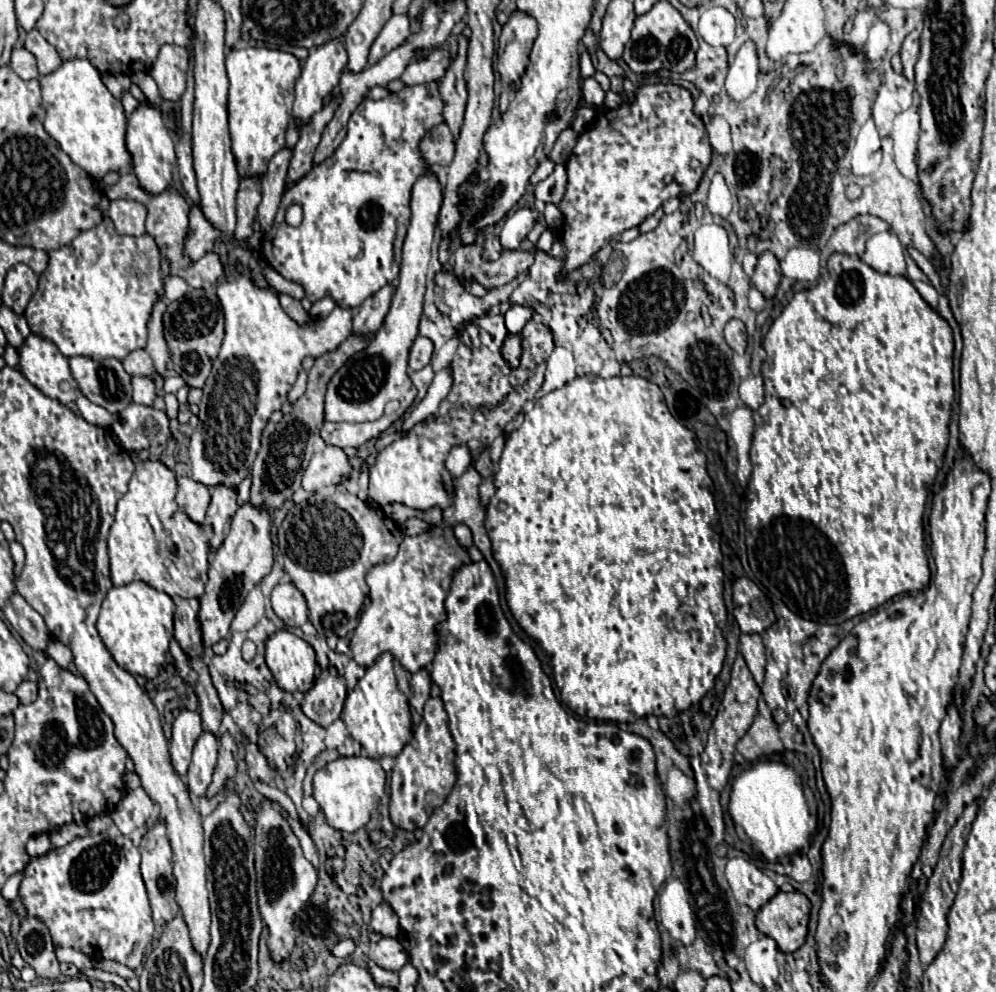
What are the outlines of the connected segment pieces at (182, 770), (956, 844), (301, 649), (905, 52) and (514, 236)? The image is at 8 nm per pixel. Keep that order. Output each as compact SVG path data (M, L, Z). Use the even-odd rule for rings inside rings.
M184 710L172 724L172 740L170 740L170 760L174 766L174 772L178 776L186 776L192 748L202 732L202 720L198 712Z
M978 800L970 802L964 806L964 812L962 816L956 820L954 828L948 832L944 844L942 844L942 850L940 850L940 858L938 858L938 864L932 872L932 876L928 878L928 884L926 884L926 890L922 894L922 900L920 900L920 914L916 918L916 942L918 942L918 952L920 952L920 962L922 964L930 964L936 954L942 950L944 946L944 940L946 940L946 932L948 932L948 922L946 922L946 914L954 902L954 896L956 896L956 890L958 890L958 884L960 884L960 874L962 874L962 852L964 852L964 846L966 846L966 838L970 834L970 826L976 818L976 810L978 810Z
M278 630L266 642L266 664L284 692L308 692L316 672L314 648L288 630Z
M910 32L902 44L900 50L900 58L902 58L902 74L908 80L914 80L914 64L918 60L918 52L920 52L920 32Z
M520 208L516 210L506 224L502 226L500 232L500 244L504 250L518 250L520 242L526 238L526 234L530 232L530 228L534 226L534 222L538 220L538 212L530 210L530 208Z

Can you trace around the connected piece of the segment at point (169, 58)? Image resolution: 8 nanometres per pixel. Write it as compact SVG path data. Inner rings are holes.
M164 44L150 70L164 100L180 100L186 88L188 50L174 44Z

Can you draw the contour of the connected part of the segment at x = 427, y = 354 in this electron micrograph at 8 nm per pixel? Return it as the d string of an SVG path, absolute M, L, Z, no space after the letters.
M418 336L412 350L410 350L410 368L412 370L422 370L430 362L432 350L434 350L432 340L428 340L424 336Z

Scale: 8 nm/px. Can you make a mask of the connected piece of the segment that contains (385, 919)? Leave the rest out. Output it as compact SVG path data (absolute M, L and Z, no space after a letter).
M382 902L372 910L372 920L370 920L370 930L378 932L382 936L398 936L400 932L400 924L398 924L398 916L396 912L392 912L392 908Z

